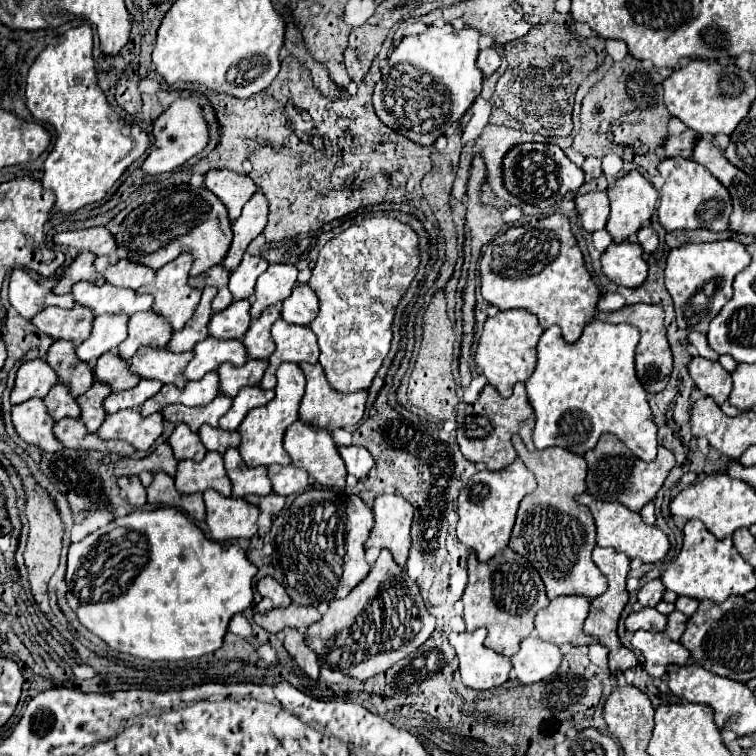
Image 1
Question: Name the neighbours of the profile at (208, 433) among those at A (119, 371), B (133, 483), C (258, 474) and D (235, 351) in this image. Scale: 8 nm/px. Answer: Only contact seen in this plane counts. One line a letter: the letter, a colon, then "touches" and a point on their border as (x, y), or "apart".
A: apart
B: apart
C: touches (228, 448)
D: apart

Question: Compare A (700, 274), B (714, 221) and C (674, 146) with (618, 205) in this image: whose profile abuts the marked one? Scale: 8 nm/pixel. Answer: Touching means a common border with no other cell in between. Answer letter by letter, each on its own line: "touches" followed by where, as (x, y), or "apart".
A: apart
B: touches (658, 200)
C: apart

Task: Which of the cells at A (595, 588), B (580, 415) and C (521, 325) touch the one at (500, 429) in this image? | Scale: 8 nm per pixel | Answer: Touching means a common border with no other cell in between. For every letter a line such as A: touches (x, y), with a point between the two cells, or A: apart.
A: touches (522, 443)
B: touches (534, 415)
C: touches (500, 394)

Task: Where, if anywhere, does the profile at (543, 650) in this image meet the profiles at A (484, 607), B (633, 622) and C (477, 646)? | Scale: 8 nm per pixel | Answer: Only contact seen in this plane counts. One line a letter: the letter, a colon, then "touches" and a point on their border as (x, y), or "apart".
A: touches (520, 644)
B: apart
C: touches (511, 666)

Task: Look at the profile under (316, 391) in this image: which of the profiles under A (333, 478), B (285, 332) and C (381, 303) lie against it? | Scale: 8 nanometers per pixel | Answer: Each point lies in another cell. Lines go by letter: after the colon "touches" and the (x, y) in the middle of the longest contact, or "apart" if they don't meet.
A: touches (313, 425)
B: touches (308, 361)
C: touches (335, 389)

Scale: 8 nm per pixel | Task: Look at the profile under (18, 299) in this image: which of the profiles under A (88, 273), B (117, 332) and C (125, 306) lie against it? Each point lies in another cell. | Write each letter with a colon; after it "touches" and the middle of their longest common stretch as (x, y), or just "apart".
A: touches (59, 294)
B: apart
C: touches (73, 298)

